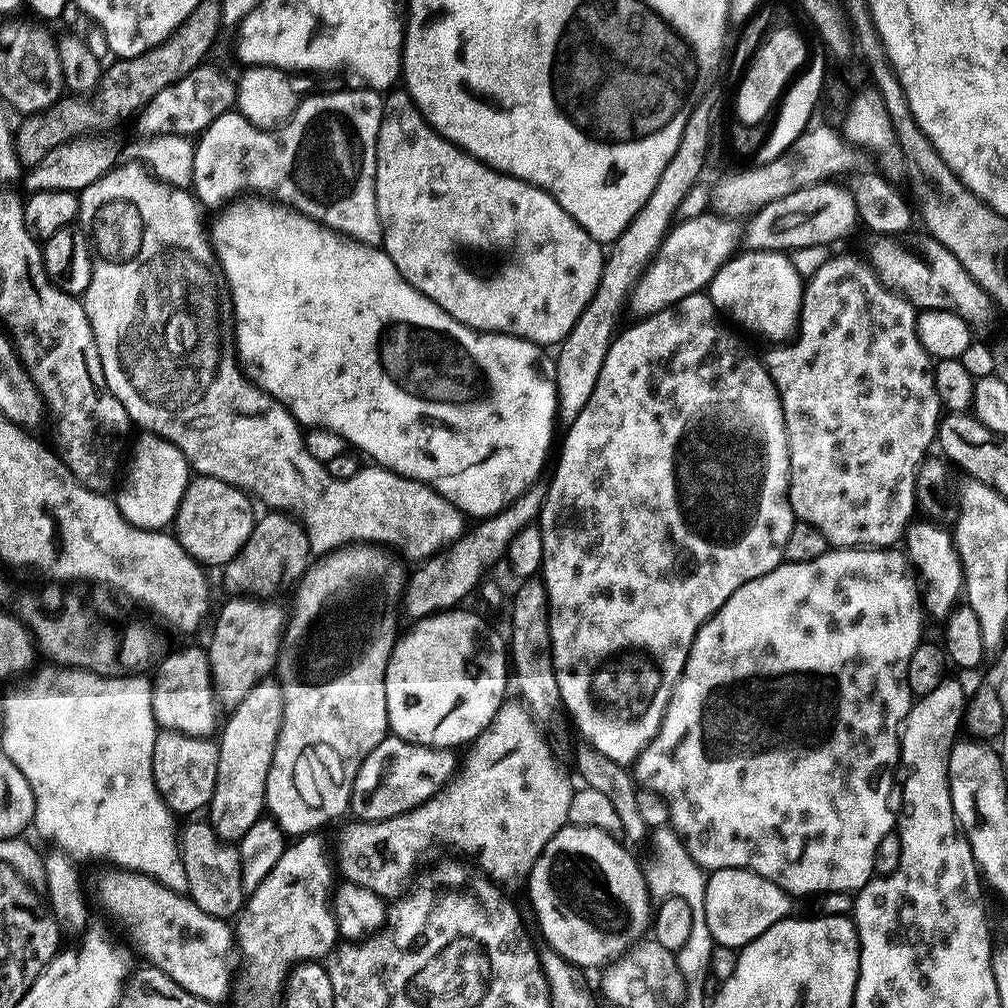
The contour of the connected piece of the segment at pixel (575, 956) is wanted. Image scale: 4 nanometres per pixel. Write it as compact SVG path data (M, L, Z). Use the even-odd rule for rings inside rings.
M565 826L541 850L541 856L534 862L527 878L526 895L532 899L544 944L580 970L596 968L607 960L619 961L629 949L639 945L649 931L654 915L653 901L648 901L650 889L644 880L643 867L639 863L636 865L635 858L627 850L617 837L608 832Z

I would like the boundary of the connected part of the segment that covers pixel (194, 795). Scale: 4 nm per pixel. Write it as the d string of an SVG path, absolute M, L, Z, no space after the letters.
M157 731L154 738L152 773L160 797L173 813L196 812L207 809L212 802L218 778L218 754L215 739L206 736L187 736L181 732Z

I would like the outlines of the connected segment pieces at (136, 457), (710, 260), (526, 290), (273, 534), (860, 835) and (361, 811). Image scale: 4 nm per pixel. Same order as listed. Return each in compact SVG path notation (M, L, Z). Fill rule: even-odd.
M140 434L136 440L136 445L132 448L132 457L127 457L128 473L123 473L119 481L118 489L120 493L114 496L116 505L120 508L120 513L126 517L134 526L149 530L164 530L169 527L176 519L176 511L182 502L184 492L188 489L190 479L190 460L172 445L171 439L155 434Z
M705 212L697 217L679 221L667 234L656 255L638 279L630 297L630 308L637 315L652 315L705 289L725 261L731 259L734 249L744 236L743 225L735 217Z
M392 90L384 96L384 117L376 139L376 210L382 229L382 247L394 266L406 279L426 298L430 298L446 314L450 314L467 328L478 332L494 332L506 336L519 336L522 340L531 340L541 346L559 345L564 337L572 331L578 322L582 310L591 302L599 285L600 275L603 274L606 252L601 241L595 240L589 232L558 206L558 202L549 192L527 184L524 180L515 180L494 168L483 164L475 156L469 156L463 148L456 147L447 138L435 132L426 122L426 118L418 110L407 91Z
M268 510L264 514L261 520L259 517L253 523L250 538L246 538L242 550L238 550L238 554L222 568L224 584L232 591L229 593L240 598L271 597L271 592L279 590L287 572L300 574L310 564L311 546L303 523L284 510Z
M837 548L829 550L822 558L814 558L814 562L798 562L790 564L781 562L774 570L767 572L762 578L754 578L746 582L725 602L718 611L708 619L697 632L692 649L688 651L688 660L684 663L684 673L680 675L680 681L674 686L670 702L664 711L664 717L660 723L660 729L656 731L656 736L647 746L640 751L640 755L634 761L634 776L643 787L649 788L659 793L668 803L671 827L676 829L676 833L683 839L688 847L688 852L696 860L696 863L705 870L715 870L717 868L749 868L751 872L756 872L762 878L774 882L783 892L796 896L808 896L811 892L849 892L855 893L864 887L869 880L873 879L873 868L875 866L875 851L878 850L879 843L885 838L888 832L894 828L894 812L888 805L888 799L892 796L892 767L897 767L900 758L900 738L905 717L914 702L914 697L909 690L907 681L910 654L914 654L917 644L921 643L922 618L924 619L920 607L919 591L910 585L908 562L905 555L895 549L865 549L865 548Z
M389 734L362 762L354 778L350 812L356 820L389 820L410 812L441 791L457 771L457 753L450 748L427 748L409 744L400 736Z

